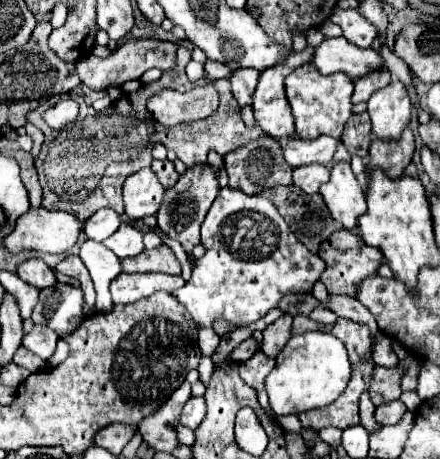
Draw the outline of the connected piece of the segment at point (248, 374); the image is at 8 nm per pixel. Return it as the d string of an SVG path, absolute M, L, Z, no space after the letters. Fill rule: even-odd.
M257 352L253 358L249 358L247 362L239 362L239 366L235 366L239 370L239 376L243 378L243 382L251 388L255 388L257 392L263 391L265 389L265 376L273 370L275 362L271 362L271 358L263 356L261 352ZM259 362L265 362L265 364L259 364Z

